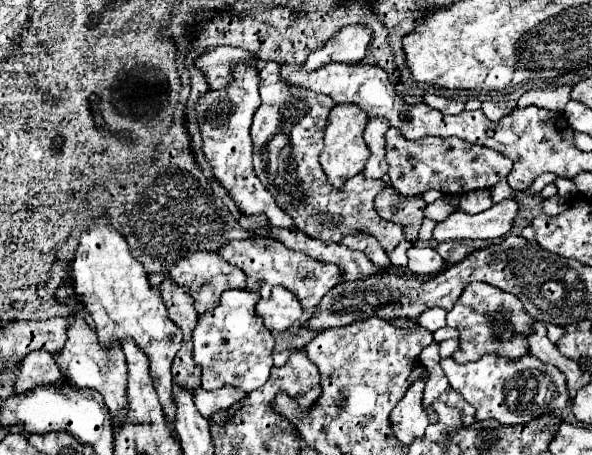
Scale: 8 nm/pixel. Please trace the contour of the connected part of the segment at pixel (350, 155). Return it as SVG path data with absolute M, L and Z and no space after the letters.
M336 104L330 114L328 114L328 124L326 124L326 134L324 134L324 152L320 156L320 164L328 176L328 180L336 186L342 188L342 180L348 180L350 176L356 176L362 172L366 160L368 160L368 148L362 138L364 126L366 126L366 112L360 110L356 104Z

